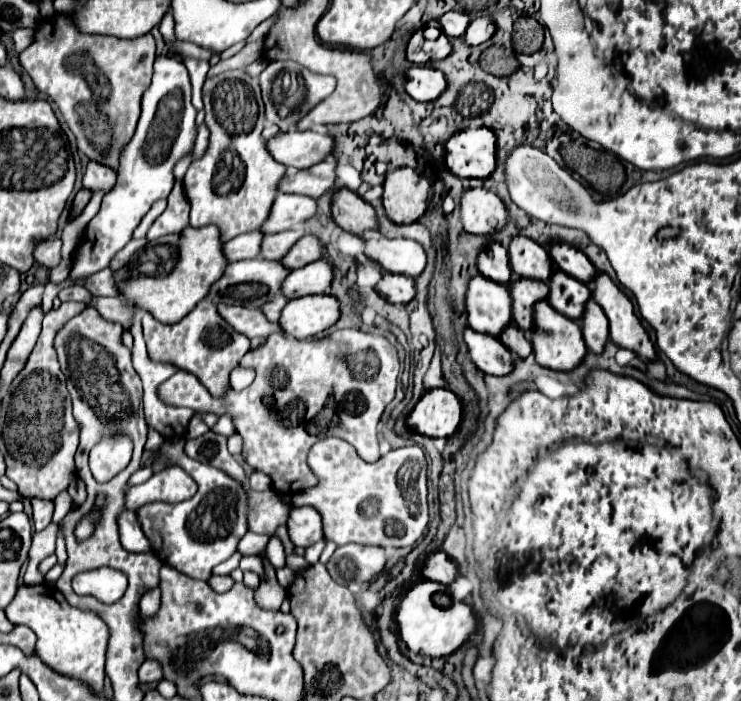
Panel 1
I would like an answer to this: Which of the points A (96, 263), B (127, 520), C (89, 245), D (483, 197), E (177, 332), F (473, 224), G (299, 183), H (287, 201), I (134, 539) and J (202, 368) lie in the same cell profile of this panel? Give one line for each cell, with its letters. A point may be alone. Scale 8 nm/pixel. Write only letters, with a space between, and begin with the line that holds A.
A C
B I
D F
E J
G
H

